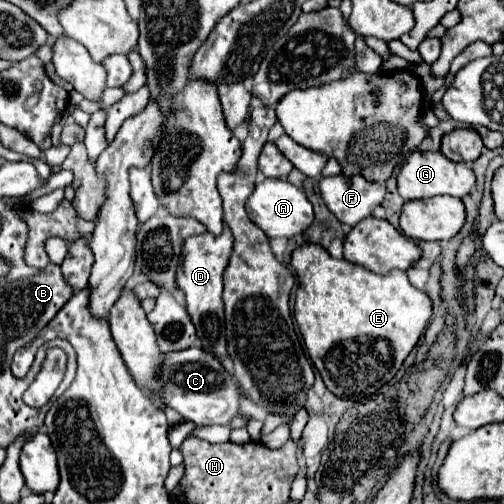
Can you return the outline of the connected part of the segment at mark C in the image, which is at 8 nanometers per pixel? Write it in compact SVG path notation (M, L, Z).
M192 346L184 352L168 354L162 368L162 380L164 380L164 400L168 408L174 408L182 418L192 420L196 426L208 424L230 426L230 422L240 414L240 398L244 396L240 384L204 348Z

